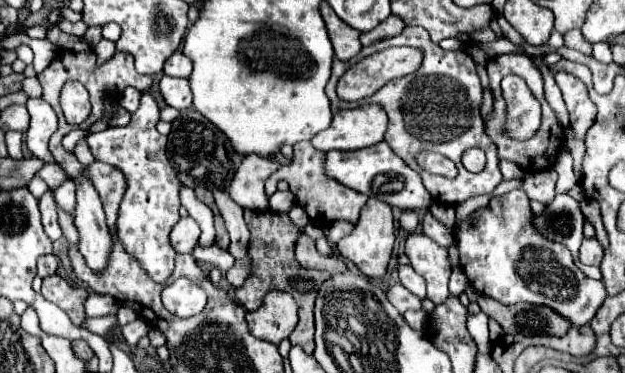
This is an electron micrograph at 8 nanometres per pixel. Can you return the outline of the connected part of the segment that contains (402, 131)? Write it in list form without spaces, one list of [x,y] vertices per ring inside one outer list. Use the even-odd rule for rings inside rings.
[[[405,27],[405,31],[393,39],[387,41],[379,41],[373,43],[369,47],[363,47],[359,51],[357,57],[349,59],[349,61],[339,61],[333,59],[333,75],[327,83],[327,97],[331,101],[331,105],[335,109],[351,109],[363,103],[377,103],[385,109],[385,113],[389,115],[389,127],[385,133],[385,141],[389,143],[389,147],[401,155],[401,159],[405,159],[405,163],[409,167],[417,165],[415,155],[417,151],[433,151],[433,153],[441,153],[445,157],[449,157],[459,173],[461,179],[445,179],[441,175],[431,175],[425,169],[419,169],[419,175],[423,177],[423,185],[427,187],[427,191],[431,193],[431,197],[439,203],[447,203],[447,205],[455,205],[455,203],[463,203],[469,197],[475,195],[491,195],[493,189],[501,183],[501,171],[499,171],[499,159],[497,159],[497,145],[491,141],[491,137],[485,133],[485,125],[483,125],[483,117],[481,117],[481,103],[483,103],[483,87],[479,83],[479,75],[475,69],[473,59],[463,53],[463,51],[443,51],[439,45],[435,45],[427,31],[423,27]],[[393,45],[407,45],[407,47],[415,47],[419,51],[423,51],[423,63],[421,67],[405,77],[399,77],[399,81],[389,81],[385,83],[375,95],[365,97],[361,101],[355,103],[347,103],[341,101],[335,95],[335,85],[339,81],[339,77],[353,67],[361,57],[365,57],[365,53],[375,53]],[[471,147],[479,147],[485,151],[487,155],[487,165],[481,173],[471,173],[463,167],[461,163],[461,155],[471,149]]]

